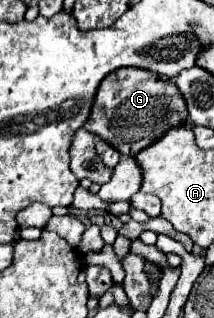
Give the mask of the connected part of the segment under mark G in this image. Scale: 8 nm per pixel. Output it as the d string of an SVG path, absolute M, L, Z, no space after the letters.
M117 69L103 79L103 85L99 85L91 121L87 121L85 129L105 141L111 141L111 145L115 145L121 155L131 157L159 141L167 131L183 127L185 121L185 97L177 85L171 83L171 79L163 79L161 75L147 69Z

